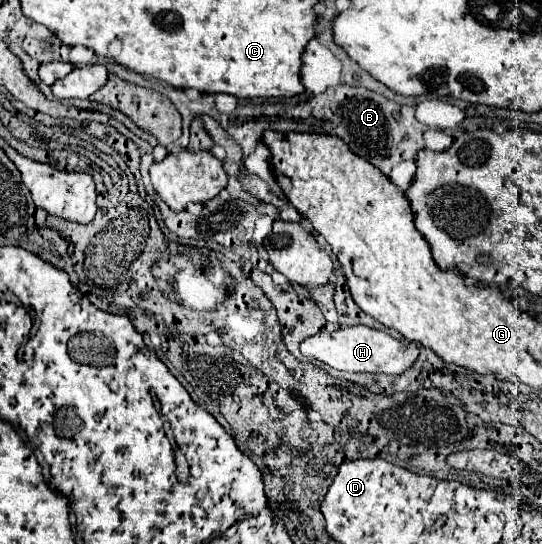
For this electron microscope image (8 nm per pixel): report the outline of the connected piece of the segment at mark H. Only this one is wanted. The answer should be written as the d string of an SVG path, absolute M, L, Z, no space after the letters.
M365 325L337 329L333 333L319 333L301 343L301 353L305 359L317 359L337 371L351 371L351 373L387 373L387 375L401 375L407 371L419 357L419 349L415 345L403 343L393 339L383 331L369 329Z

